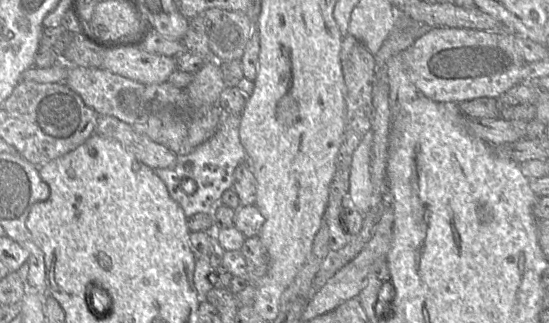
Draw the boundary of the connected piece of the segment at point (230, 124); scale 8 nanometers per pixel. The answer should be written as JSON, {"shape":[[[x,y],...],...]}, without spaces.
{"shape":[[[222,113],[216,133],[209,140],[186,155],[178,155],[172,168],[153,169],[164,182],[171,198],[183,209],[186,218],[199,213],[210,213],[220,204],[224,191],[233,188],[237,166],[247,160],[240,137],[241,115]]]}

